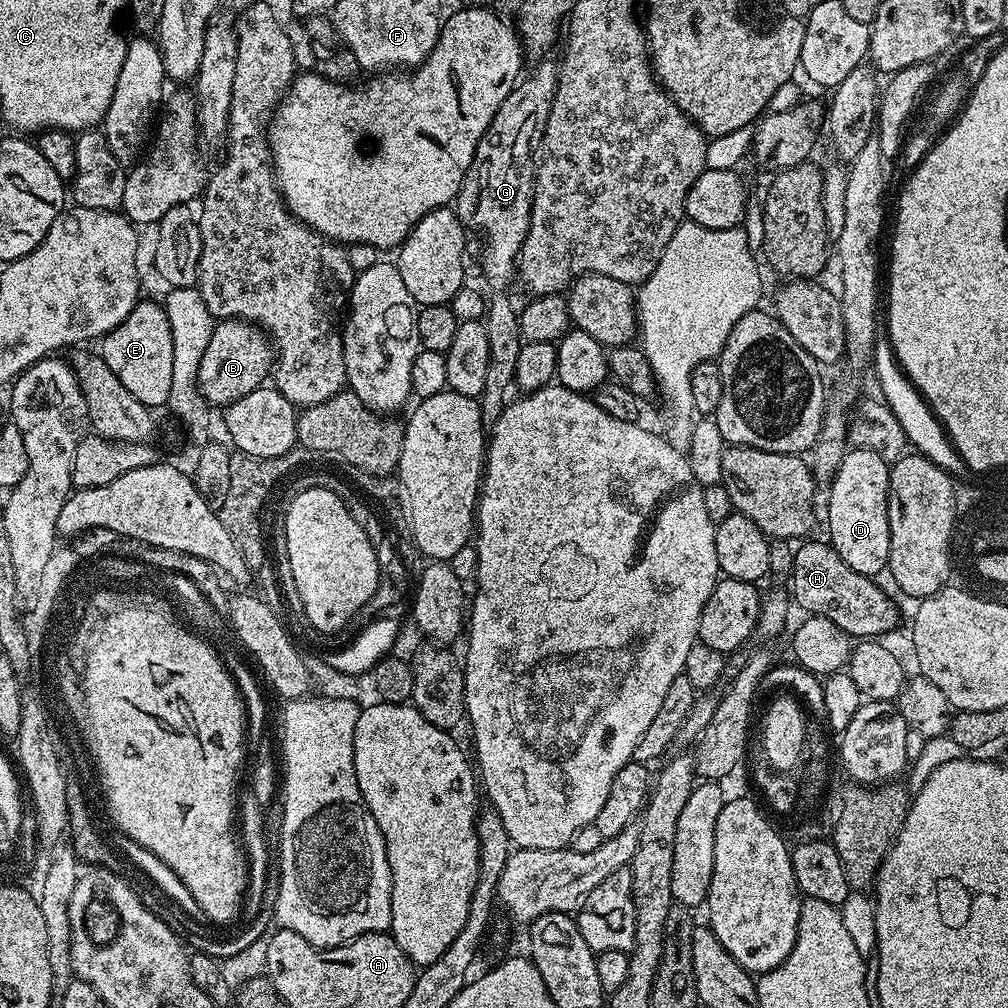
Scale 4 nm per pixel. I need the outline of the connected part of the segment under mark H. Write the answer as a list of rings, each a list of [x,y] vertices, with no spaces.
[[[805,539],[792,556],[790,596],[795,607],[797,604],[804,614],[830,618],[834,626],[853,638],[880,638],[883,632],[894,631],[900,620],[895,602],[876,585],[875,579],[850,570],[831,544],[816,539]]]

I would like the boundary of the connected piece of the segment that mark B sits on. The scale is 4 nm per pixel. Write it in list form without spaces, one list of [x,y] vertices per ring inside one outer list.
[[[221,320],[210,334],[210,346],[206,346],[206,354],[202,354],[202,366],[198,366],[200,392],[209,405],[227,406],[238,402],[238,398],[242,398],[254,389],[261,387],[267,381],[264,380],[267,376],[269,379],[273,368],[274,345],[263,328],[258,328],[255,323],[247,320]]]

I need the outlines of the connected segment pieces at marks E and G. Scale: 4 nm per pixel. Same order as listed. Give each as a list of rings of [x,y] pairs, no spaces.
[[[147,298],[141,299],[134,306],[134,310],[126,314],[122,323],[114,326],[114,330],[110,330],[107,336],[103,337],[100,346],[98,352],[103,356],[106,366],[114,370],[118,382],[122,382],[122,386],[126,386],[126,390],[130,390],[130,394],[134,394],[138,402],[145,404],[149,410],[157,410],[156,408],[160,407],[163,409],[167,405],[170,398],[170,378],[174,374],[174,338],[170,330],[170,318],[164,313],[163,303],[156,301],[155,304]]]
[[[544,58],[532,73],[525,75],[512,89],[512,93],[498,106],[498,114],[494,114],[494,122],[482,134],[482,142],[478,142],[478,150],[474,150],[474,158],[466,170],[466,178],[460,187],[460,193],[454,201],[456,217],[465,229],[481,232],[484,235],[484,272],[496,284],[504,284],[518,268],[522,242],[530,230],[532,217],[532,190],[534,187],[534,153],[538,141],[546,130],[546,122],[550,118],[550,106],[554,106],[554,94],[558,90],[560,65],[552,58]]]

